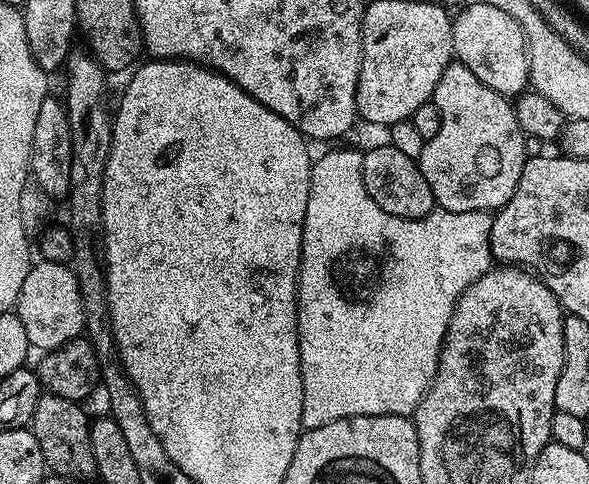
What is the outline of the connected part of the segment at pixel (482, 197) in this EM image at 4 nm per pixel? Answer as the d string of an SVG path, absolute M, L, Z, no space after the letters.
M452 61L445 73L441 73L441 81L437 81L433 102L439 113L439 128L434 137L424 142L417 162L425 181L429 181L429 189L433 189L436 204L453 213L498 211L513 197L529 155L512 100L485 85L485 81L481 81L465 64Z

